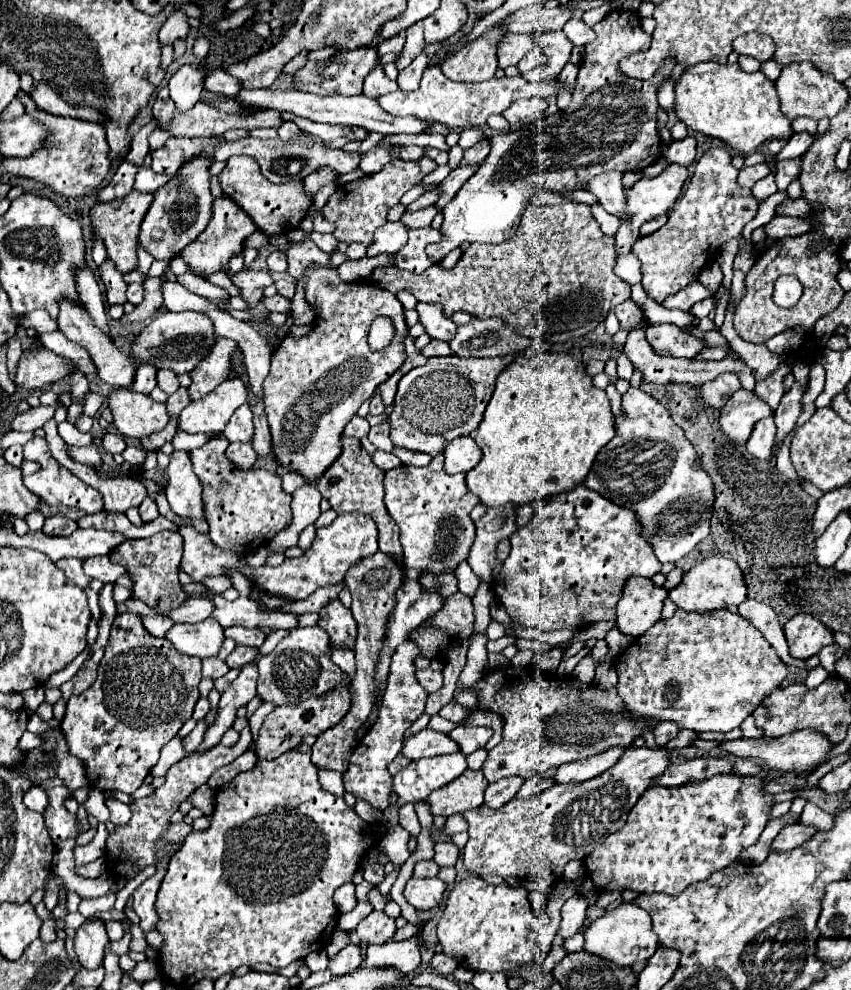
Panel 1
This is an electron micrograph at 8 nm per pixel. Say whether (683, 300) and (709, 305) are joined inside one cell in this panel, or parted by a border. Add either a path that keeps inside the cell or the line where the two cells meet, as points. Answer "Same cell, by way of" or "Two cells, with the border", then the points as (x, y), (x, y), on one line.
Two cells, with the border (690, 312), (690, 310), (693, 308), (693, 305), (696, 305), (699, 301), (704, 301), (708, 298), (713, 298)

